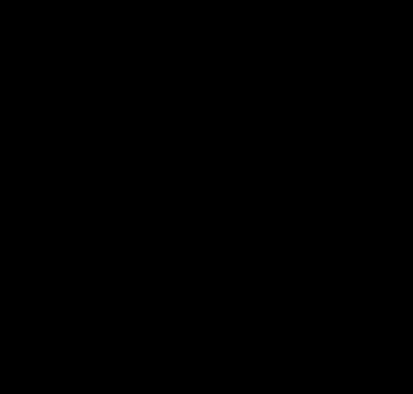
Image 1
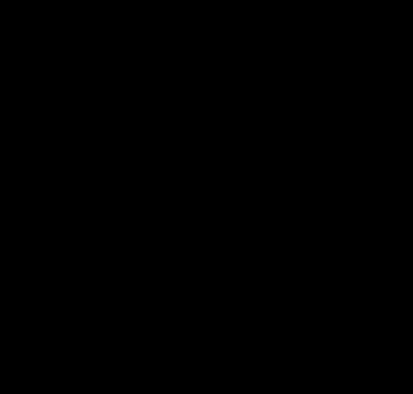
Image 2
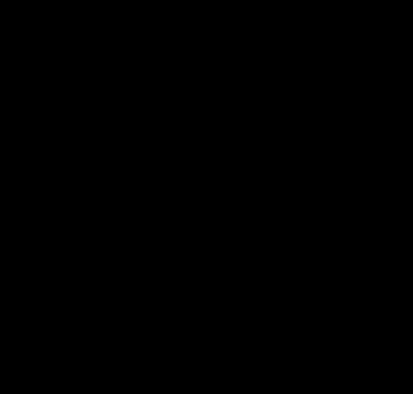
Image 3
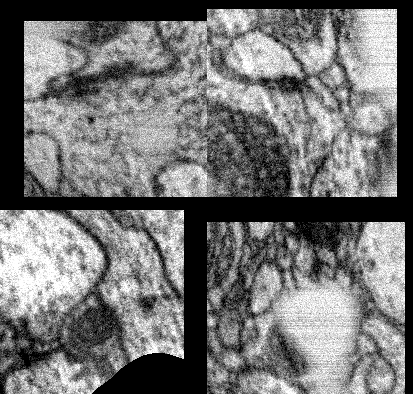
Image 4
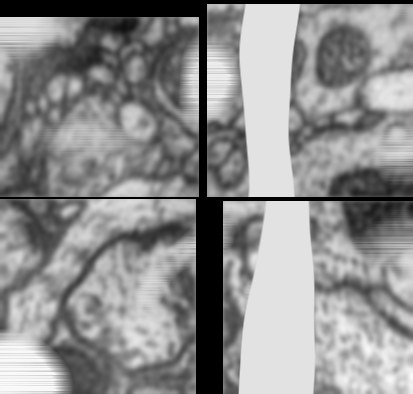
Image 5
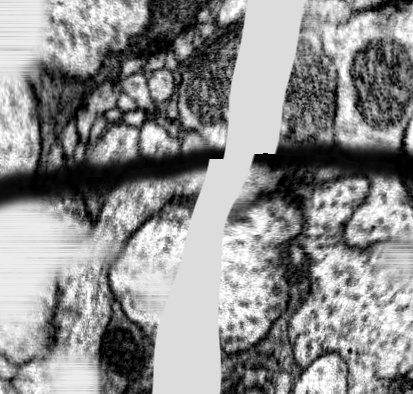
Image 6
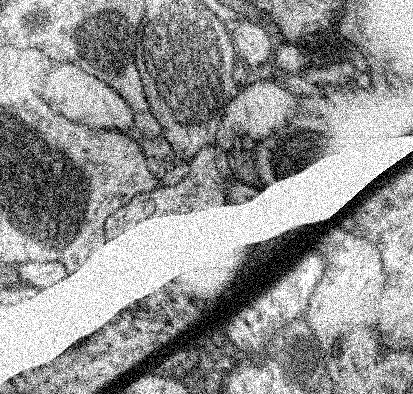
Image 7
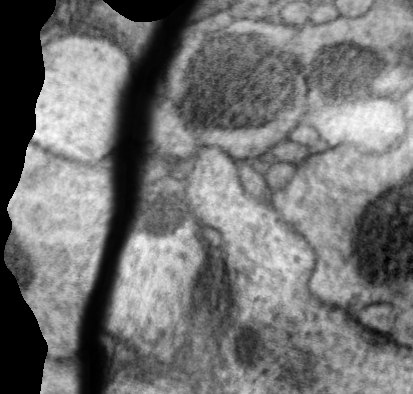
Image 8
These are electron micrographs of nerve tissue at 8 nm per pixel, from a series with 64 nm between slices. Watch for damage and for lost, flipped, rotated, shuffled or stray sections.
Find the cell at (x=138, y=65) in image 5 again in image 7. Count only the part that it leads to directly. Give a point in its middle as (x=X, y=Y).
(x=253, y=41)

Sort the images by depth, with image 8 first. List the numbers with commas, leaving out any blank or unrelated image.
8, 7, 4, 6, 5

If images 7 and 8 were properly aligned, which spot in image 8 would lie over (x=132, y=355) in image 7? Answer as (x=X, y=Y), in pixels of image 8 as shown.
(x=319, y=362)

